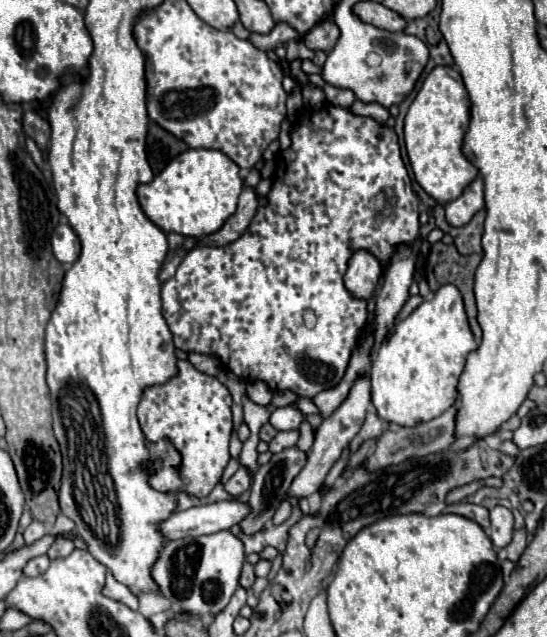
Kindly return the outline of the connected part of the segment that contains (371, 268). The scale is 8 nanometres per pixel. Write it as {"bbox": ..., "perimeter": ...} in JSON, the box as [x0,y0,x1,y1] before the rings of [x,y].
{"bbox":[344,252,382,300],"perimeter":[[[356,252],[350,262],[348,270],[344,274],[344,286],[356,300],[370,300],[376,290],[382,276],[382,266],[370,252]]]}

